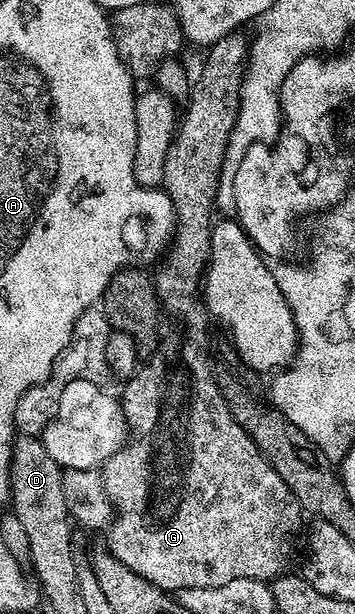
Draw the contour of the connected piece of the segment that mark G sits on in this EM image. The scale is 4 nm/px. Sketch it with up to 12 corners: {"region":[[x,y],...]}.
{"region":[[250,42],[208,46],[163,163],[186,337],[124,382],[107,551],[166,591],[268,582],[301,505],[205,354],[199,286]]}

